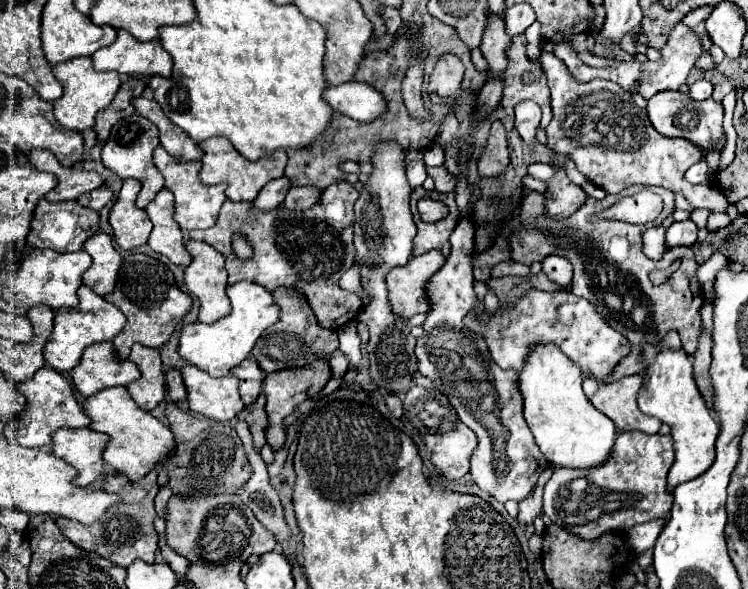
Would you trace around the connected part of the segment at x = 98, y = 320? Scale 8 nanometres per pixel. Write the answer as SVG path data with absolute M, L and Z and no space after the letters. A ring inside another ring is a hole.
M86 285L80 287L80 305L72 309L58 309L54 319L54 331L50 341L44 345L44 359L56 371L70 373L82 359L86 347L102 341L112 341L126 325L126 317L120 309L108 303L102 295L96 295Z

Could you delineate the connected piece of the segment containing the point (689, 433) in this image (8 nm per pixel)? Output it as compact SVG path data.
M668 333L668 337L662 339L660 345L648 345L648 349L644 349L644 357L648 369L644 373L644 383L638 393L638 407L644 415L658 417L672 429L676 461L668 473L668 483L670 487L676 487L678 483L696 479L712 465L716 457L714 443L720 433L720 425L704 405L704 399L694 383L692 361L684 353L676 333Z

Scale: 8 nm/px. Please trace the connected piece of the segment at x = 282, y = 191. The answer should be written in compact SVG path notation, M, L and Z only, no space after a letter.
M280 177L276 181L270 181L256 197L256 201L252 201L252 209L254 211L268 211L268 209L276 209L282 205L286 193L288 193L290 185L286 177Z

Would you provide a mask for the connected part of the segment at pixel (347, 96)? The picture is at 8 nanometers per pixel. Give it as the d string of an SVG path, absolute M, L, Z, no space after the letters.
M346 81L342 85L328 87L324 91L324 99L332 109L350 115L360 123L372 123L388 111L384 93L362 81Z

